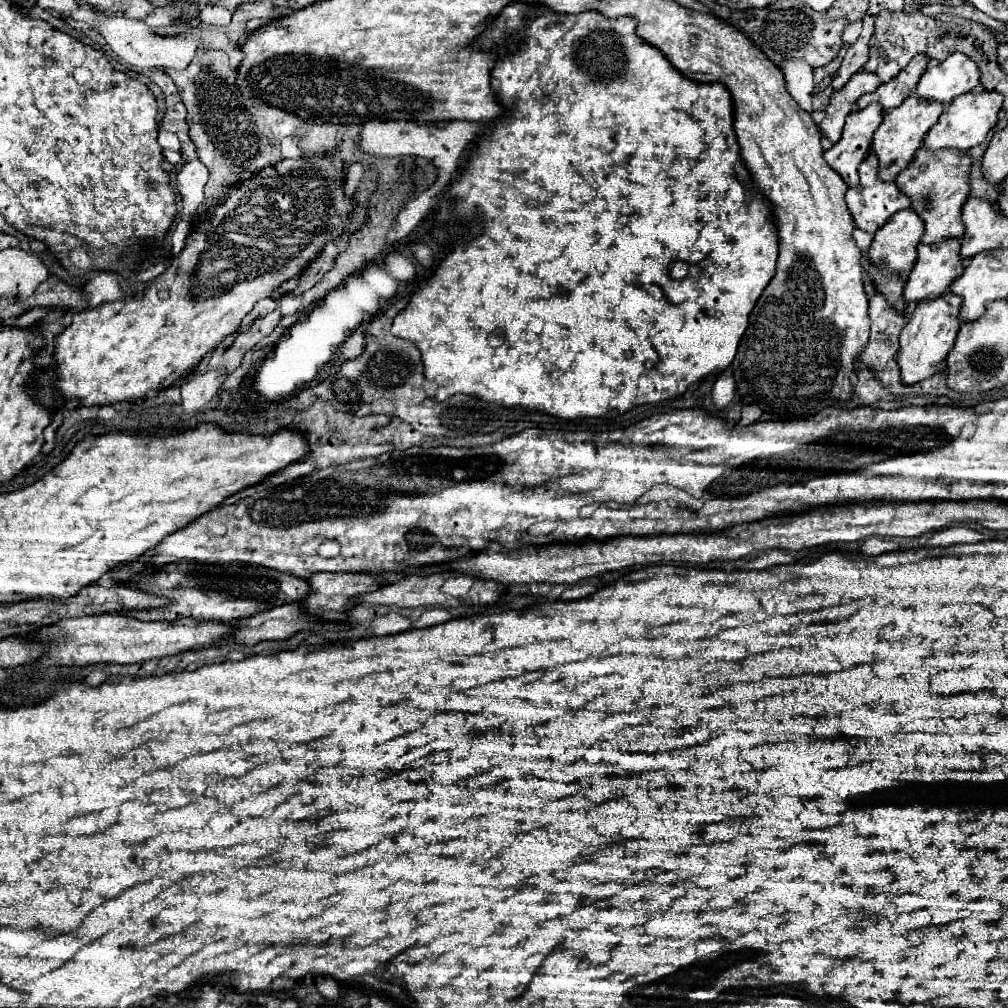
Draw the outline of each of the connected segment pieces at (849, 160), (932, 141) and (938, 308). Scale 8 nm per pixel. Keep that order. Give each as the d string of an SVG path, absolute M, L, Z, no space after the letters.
M871 103L865 109L853 111L843 127L841 139L823 153L827 165L837 171L849 187L859 185L857 169L861 161L867 157L869 147L873 143L873 133L879 129L883 121L883 109L877 103Z
M981 91L981 93L963 93L963 95L955 97L945 107L943 115L939 117L939 123L927 133L923 147L929 147L929 149L953 147L959 151L969 151L971 147L983 143L987 133L997 125L997 115L999 115L1001 107L1003 107L1003 95L999 95L999 93Z
M947 291L947 295L939 295L939 299L927 299L927 303L919 303L913 311L911 319L905 323L905 327L899 333L899 367L903 375L903 383L913 385L923 379L929 379L933 373L939 371L939 365L947 359L947 353L951 351L957 331L961 327L959 321L959 307L961 307L959 295Z

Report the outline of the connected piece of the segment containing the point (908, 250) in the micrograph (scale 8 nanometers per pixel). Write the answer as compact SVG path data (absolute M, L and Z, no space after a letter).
M913 209L897 211L873 237L869 247L871 263L897 275L909 275L923 229L925 223Z

